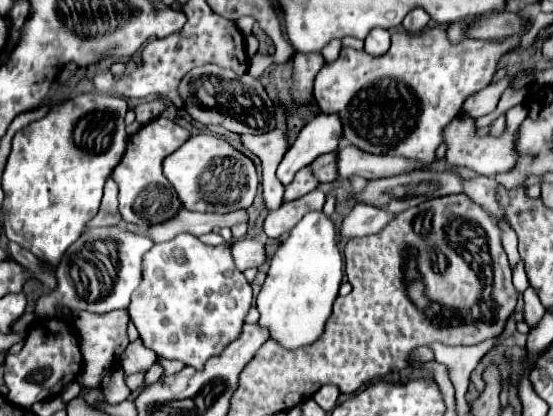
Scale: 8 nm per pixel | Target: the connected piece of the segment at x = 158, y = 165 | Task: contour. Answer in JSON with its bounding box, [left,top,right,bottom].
[112,116,192,230]

